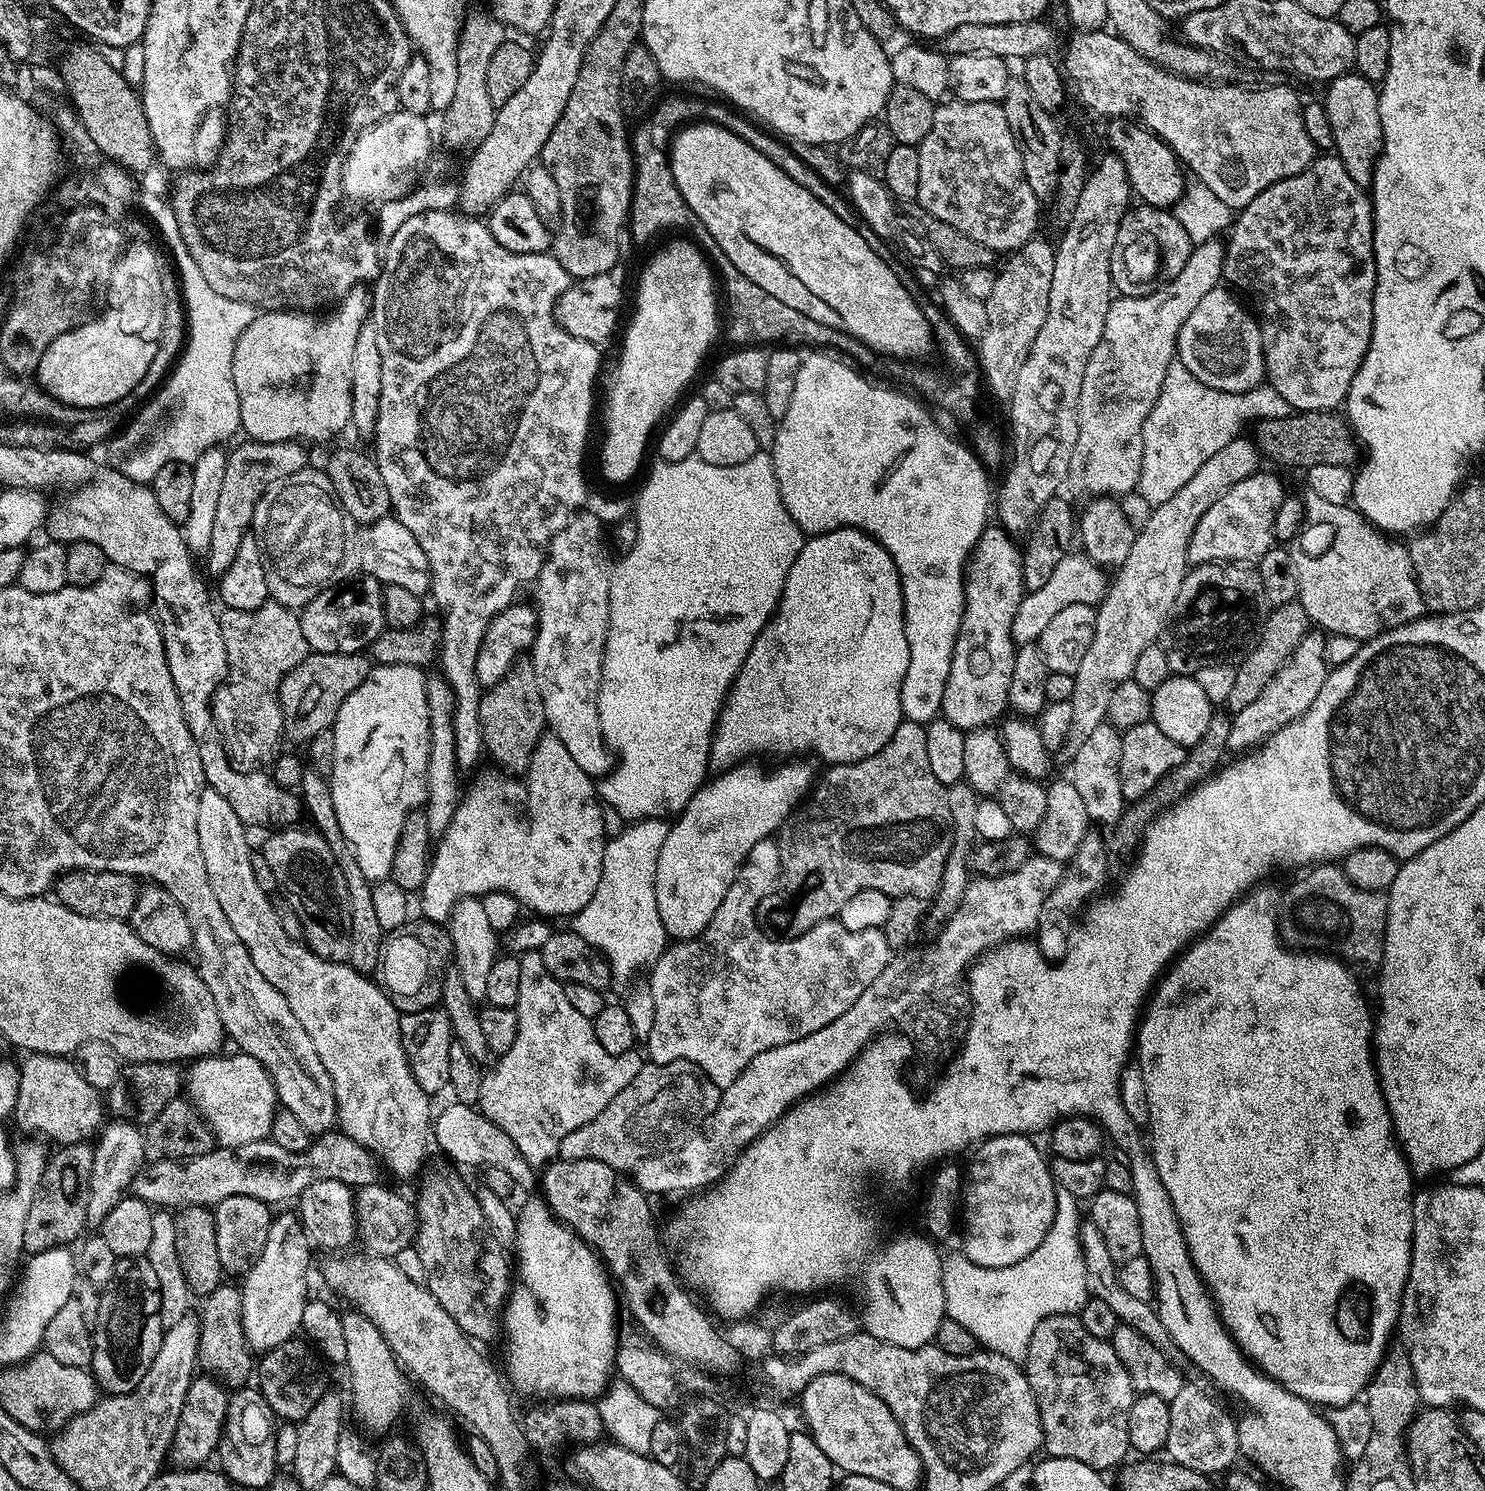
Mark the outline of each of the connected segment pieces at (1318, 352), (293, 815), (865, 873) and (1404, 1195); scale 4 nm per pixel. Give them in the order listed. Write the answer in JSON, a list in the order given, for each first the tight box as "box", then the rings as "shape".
[{"box":[1223,154,1376,413],"shape":[[[1320,154],[1308,165],[1306,170],[1302,170],[1282,182],[1274,182],[1274,186],[1262,190],[1262,194],[1258,194],[1258,198],[1254,198],[1254,202],[1239,209],[1227,236],[1228,244],[1226,240],[1226,247],[1223,249],[1223,279],[1229,280],[1227,283],[1233,289],[1241,288],[1252,299],[1251,307],[1254,309],[1254,315],[1260,326],[1267,383],[1271,384],[1274,390],[1278,390],[1278,394],[1282,394],[1282,398],[1286,398],[1286,402],[1290,402],[1290,406],[1297,413],[1327,412],[1339,409],[1347,401],[1350,382],[1354,378],[1354,374],[1358,374],[1358,366],[1362,366],[1362,358],[1370,346],[1370,334],[1374,322],[1376,259],[1374,258],[1372,201],[1369,193],[1360,188],[1358,182],[1354,182],[1354,178],[1350,178],[1350,174],[1346,174],[1346,166],[1342,166],[1339,156]]]},{"box":[46,470,302,826],"shape":[[[120,470],[100,472],[69,500],[49,511],[46,532],[47,528],[49,541],[65,546],[83,540],[94,542],[109,565],[150,578],[154,608],[164,633],[164,653],[170,666],[170,678],[174,678],[174,690],[178,690],[178,702],[182,702],[186,726],[194,738],[194,746],[198,746],[198,758],[202,758],[205,785],[218,790],[218,794],[234,806],[234,814],[238,814],[246,826],[295,825],[299,821],[296,819],[302,816],[302,800],[295,791],[280,788],[267,771],[242,772],[228,759],[224,737],[212,716],[214,697],[228,679],[228,659],[223,644],[218,642],[218,612],[208,601],[205,577],[200,577],[192,565],[194,556],[186,546],[181,525],[174,524],[162,514],[162,506],[158,506],[158,498],[154,498],[151,487],[134,482]]]},{"box":[758,719,954,938],"shape":[[[901,719],[898,730],[894,730],[890,742],[886,742],[886,746],[882,746],[882,750],[878,750],[878,754],[870,754],[870,758],[862,758],[853,764],[831,765],[827,769],[828,773],[821,780],[819,777],[807,803],[799,810],[793,811],[792,815],[780,825],[778,835],[775,837],[776,845],[780,851],[780,876],[776,879],[775,886],[772,887],[772,893],[764,898],[758,909],[763,923],[764,920],[768,923],[769,929],[767,928],[767,931],[769,933],[779,934],[784,938],[806,934],[811,928],[818,926],[818,922],[839,917],[842,906],[846,906],[846,902],[850,902],[850,898],[854,898],[854,894],[858,894],[858,890],[882,890],[882,894],[893,898],[897,896],[935,897],[942,878],[942,870],[946,866],[948,852],[952,848],[954,821],[948,805],[945,785],[940,784],[935,778],[933,771],[930,770],[930,758],[926,758],[924,730],[925,725],[923,724]]]},{"box":[1134,886,1414,1408],"shape":[[[1260,886],[1260,887],[1257,887],[1257,888],[1256,888],[1256,889],[1255,889],[1255,890],[1252,890],[1252,891],[1249,891],[1249,892],[1248,892],[1248,893],[1247,893],[1247,895],[1245,895],[1245,896],[1244,896],[1244,897],[1243,897],[1243,898],[1241,898],[1241,899],[1239,899],[1239,900],[1237,900],[1237,901],[1236,901],[1236,903],[1235,903],[1235,904],[1231,904],[1231,905],[1230,905],[1230,906],[1229,906],[1229,908],[1228,908],[1228,909],[1226,909],[1226,911],[1225,911],[1225,912],[1224,912],[1224,913],[1222,913],[1222,915],[1220,915],[1220,916],[1219,916],[1219,918],[1217,918],[1217,920],[1215,920],[1215,922],[1213,922],[1213,923],[1212,923],[1212,926],[1211,926],[1211,928],[1209,928],[1209,929],[1208,929],[1208,931],[1207,931],[1207,932],[1205,932],[1205,933],[1204,933],[1204,935],[1202,935],[1202,936],[1198,936],[1198,937],[1196,937],[1196,939],[1195,939],[1195,940],[1193,940],[1193,941],[1192,941],[1192,943],[1191,943],[1191,944],[1189,944],[1189,945],[1188,945],[1188,947],[1187,947],[1187,948],[1185,948],[1185,949],[1184,949],[1184,951],[1183,951],[1183,952],[1181,952],[1181,953],[1179,953],[1179,955],[1177,955],[1177,957],[1176,957],[1176,959],[1175,959],[1175,961],[1174,961],[1174,963],[1173,963],[1173,964],[1172,964],[1172,965],[1171,965],[1171,967],[1169,967],[1169,968],[1168,968],[1168,969],[1167,969],[1167,971],[1165,971],[1165,973],[1164,973],[1164,975],[1163,975],[1163,976],[1161,976],[1161,977],[1160,977],[1160,979],[1159,979],[1159,981],[1158,981],[1158,983],[1157,983],[1157,985],[1156,985],[1156,987],[1155,987],[1155,989],[1154,989],[1154,991],[1153,991],[1153,992],[1152,992],[1152,993],[1151,993],[1151,996],[1150,996],[1150,999],[1149,999],[1149,1000],[1148,1000],[1148,1001],[1147,1001],[1147,1004],[1146,1004],[1146,1007],[1145,1007],[1145,1008],[1144,1008],[1144,1009],[1143,1009],[1143,1012],[1142,1012],[1142,1019],[1141,1019],[1141,1020],[1140,1020],[1140,1021],[1139,1021],[1139,1024],[1138,1024],[1138,1031],[1137,1031],[1137,1033],[1136,1033],[1136,1035],[1135,1035],[1135,1037],[1134,1037],[1134,1056],[1135,1056],[1135,1059],[1136,1059],[1136,1056],[1137,1056],[1137,1058],[1138,1058],[1138,1059],[1140,1059],[1140,1061],[1138,1061],[1138,1067],[1139,1067],[1139,1068],[1140,1068],[1140,1070],[1141,1070],[1141,1074],[1142,1074],[1142,1081],[1143,1081],[1143,1082],[1144,1082],[1144,1083],[1145,1083],[1145,1088],[1146,1088],[1146,1102],[1147,1102],[1147,1103],[1148,1103],[1148,1110],[1149,1110],[1149,1118],[1148,1118],[1148,1123],[1147,1123],[1147,1127],[1148,1127],[1148,1128],[1149,1128],[1149,1129],[1151,1129],[1151,1128],[1152,1128],[1152,1140],[1151,1140],[1151,1139],[1150,1139],[1150,1151],[1151,1151],[1151,1154],[1152,1154],[1152,1157],[1153,1157],[1153,1158],[1154,1158],[1154,1166],[1158,1166],[1158,1178],[1162,1178],[1162,1186],[1166,1186],[1166,1194],[1170,1194],[1170,1202],[1172,1202],[1172,1203],[1173,1203],[1173,1204],[1174,1204],[1174,1214],[1178,1214],[1178,1222],[1179,1222],[1179,1223],[1180,1223],[1180,1225],[1181,1225],[1181,1226],[1182,1226],[1182,1234],[1183,1234],[1183,1235],[1184,1235],[1184,1237],[1185,1237],[1185,1238],[1186,1238],[1186,1246],[1187,1246],[1187,1247],[1188,1247],[1188,1249],[1189,1249],[1189,1250],[1190,1250],[1190,1254],[1191,1254],[1191,1255],[1192,1255],[1192,1261],[1193,1261],[1193,1262],[1194,1262],[1194,1266],[1195,1266],[1195,1267],[1196,1267],[1196,1268],[1197,1268],[1197,1270],[1198,1270],[1198,1271],[1200,1271],[1200,1277],[1202,1277],[1202,1279],[1203,1279],[1203,1280],[1204,1280],[1204,1282],[1205,1282],[1205,1284],[1207,1284],[1207,1286],[1208,1286],[1208,1291],[1209,1291],[1209,1292],[1211,1292],[1211,1293],[1212,1293],[1212,1299],[1213,1299],[1213,1300],[1215,1300],[1215,1302],[1216,1302],[1216,1307],[1217,1307],[1217,1308],[1219,1308],[1219,1309],[1220,1309],[1220,1316],[1221,1316],[1221,1318],[1222,1318],[1222,1319],[1224,1319],[1224,1324],[1225,1324],[1225,1326],[1226,1326],[1226,1327],[1228,1327],[1228,1332],[1229,1332],[1229,1333],[1230,1333],[1230,1335],[1232,1335],[1232,1336],[1233,1336],[1233,1338],[1234,1338],[1234,1339],[1236,1339],[1236,1344],[1237,1344],[1237,1345],[1238,1345],[1238,1346],[1239,1346],[1239,1348],[1240,1348],[1240,1349],[1242,1349],[1242,1351],[1243,1351],[1243,1352],[1244,1352],[1244,1355],[1245,1355],[1245,1356],[1247,1356],[1247,1357],[1248,1357],[1248,1359],[1249,1359],[1249,1360],[1251,1360],[1251,1361],[1252,1361],[1252,1363],[1253,1363],[1253,1364],[1255,1364],[1255,1365],[1256,1365],[1256,1367],[1257,1367],[1257,1368],[1259,1368],[1259,1369],[1260,1369],[1260,1371],[1261,1371],[1261,1372],[1263,1372],[1263,1373],[1264,1373],[1264,1374],[1266,1374],[1266,1375],[1268,1375],[1268,1376],[1269,1376],[1269,1377],[1270,1377],[1270,1379],[1274,1379],[1274,1380],[1276,1380],[1276,1381],[1277,1381],[1277,1382],[1278,1382],[1278,1383],[1280,1383],[1280,1384],[1281,1384],[1281,1385],[1282,1385],[1282,1387],[1285,1387],[1285,1388],[1286,1388],[1286,1390],[1288,1390],[1288,1391],[1290,1391],[1290,1392],[1292,1392],[1292,1394],[1296,1394],[1296,1395],[1298,1395],[1298,1396],[1300,1396],[1300,1398],[1302,1398],[1302,1399],[1304,1399],[1304,1400],[1308,1400],[1308,1401],[1309,1401],[1309,1403],[1311,1403],[1311,1404],[1312,1404],[1312,1405],[1313,1405],[1313,1406],[1323,1406],[1323,1407],[1324,1407],[1324,1408],[1328,1408],[1328,1407],[1340,1407],[1340,1406],[1346,1406],[1346,1404],[1347,1404],[1347,1403],[1350,1403],[1350,1402],[1352,1402],[1352,1401],[1355,1401],[1355,1400],[1356,1400],[1356,1399],[1357,1399],[1357,1397],[1359,1397],[1359,1396],[1360,1396],[1360,1395],[1361,1395],[1361,1393],[1363,1393],[1363,1392],[1364,1392],[1364,1391],[1365,1391],[1365,1388],[1367,1388],[1367,1386],[1368,1386],[1368,1384],[1369,1384],[1369,1383],[1370,1383],[1370,1381],[1371,1381],[1371,1378],[1372,1378],[1372,1375],[1374,1375],[1374,1374],[1375,1374],[1375,1371],[1376,1371],[1376,1370],[1378,1370],[1378,1368],[1379,1368],[1379,1364],[1380,1364],[1380,1363],[1381,1363],[1381,1362],[1383,1362],[1383,1358],[1384,1358],[1384,1355],[1385,1355],[1385,1353],[1386,1353],[1386,1352],[1388,1352],[1388,1350],[1389,1350],[1389,1348],[1390,1348],[1390,1341],[1389,1341],[1389,1342],[1388,1342],[1388,1339],[1390,1339],[1390,1338],[1391,1338],[1391,1336],[1392,1336],[1392,1339],[1393,1339],[1393,1336],[1394,1336],[1394,1329],[1395,1329],[1395,1328],[1396,1328],[1396,1327],[1397,1327],[1397,1324],[1398,1324],[1398,1321],[1399,1321],[1399,1319],[1400,1319],[1400,1303],[1401,1303],[1401,1302],[1402,1302],[1402,1294],[1403,1294],[1403,1293],[1404,1293],[1404,1287],[1405,1287],[1405,1286],[1406,1286],[1406,1282],[1407,1282],[1407,1281],[1408,1281],[1408,1275],[1409,1275],[1409,1274],[1410,1274],[1410,1262],[1411,1262],[1411,1261],[1412,1261],[1412,1198],[1413,1198],[1413,1195],[1414,1195],[1414,1187],[1413,1187],[1413,1188],[1412,1188],[1412,1180],[1413,1180],[1413,1181],[1414,1181],[1414,1173],[1413,1173],[1413,1171],[1412,1171],[1412,1169],[1411,1169],[1411,1168],[1409,1168],[1409,1167],[1408,1167],[1408,1157],[1407,1157],[1407,1156],[1405,1156],[1405,1155],[1404,1155],[1404,1153],[1403,1153],[1403,1152],[1401,1152],[1401,1150],[1400,1150],[1400,1146],[1399,1146],[1399,1144],[1397,1144],[1397,1143],[1396,1143],[1396,1141],[1395,1141],[1395,1139],[1394,1139],[1394,1133],[1393,1133],[1393,1131],[1392,1131],[1392,1116],[1391,1116],[1391,1114],[1389,1114],[1389,1112],[1388,1112],[1388,1104],[1387,1104],[1387,1102],[1385,1102],[1385,1100],[1384,1100],[1384,1091],[1382,1091],[1382,1090],[1381,1090],[1381,1089],[1380,1089],[1380,1076],[1379,1076],[1379,1074],[1377,1074],[1377,1073],[1376,1073],[1376,1066],[1375,1066],[1375,1063],[1374,1063],[1374,1012],[1373,1012],[1373,1009],[1372,1009],[1372,1008],[1371,1008],[1371,1007],[1370,1007],[1370,1008],[1369,1008],[1369,1009],[1368,1009],[1368,1000],[1367,1000],[1367,998],[1366,998],[1366,997],[1364,997],[1364,992],[1363,992],[1363,990],[1362,990],[1362,989],[1360,989],[1360,984],[1359,984],[1359,982],[1358,982],[1358,981],[1356,981],[1356,976],[1357,976],[1357,973],[1356,973],[1356,972],[1355,972],[1355,971],[1353,971],[1353,969],[1352,969],[1352,968],[1351,968],[1351,967],[1349,967],[1349,965],[1348,965],[1348,964],[1347,964],[1347,963],[1345,963],[1345,961],[1343,961],[1343,960],[1341,960],[1341,959],[1339,959],[1339,958],[1337,958],[1337,957],[1336,957],[1336,956],[1335,956],[1335,955],[1332,955],[1332,954],[1325,954],[1325,953],[1324,953],[1324,952],[1323,952],[1323,951],[1320,951],[1320,950],[1293,950],[1293,949],[1292,949],[1292,948],[1291,948],[1291,947],[1288,947],[1288,946],[1286,946],[1286,945],[1285,945],[1285,943],[1284,943],[1284,941],[1283,941],[1283,940],[1281,940],[1281,939],[1280,939],[1280,929],[1279,929],[1279,928],[1277,928],[1277,927],[1276,927],[1276,909],[1277,909],[1277,905],[1276,905],[1276,904],[1275,904],[1275,903],[1274,903],[1274,896],[1273,896],[1273,900],[1272,900],[1272,896],[1271,896],[1271,894],[1270,894],[1270,893],[1268,893],[1268,892],[1267,892],[1267,890],[1266,890],[1266,889],[1264,889],[1264,886]]]}]

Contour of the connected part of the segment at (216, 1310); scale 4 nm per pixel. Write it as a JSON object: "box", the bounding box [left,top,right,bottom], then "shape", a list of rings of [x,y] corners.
{"box":[196,1282,254,1389],"shape":[[[223,1282],[208,1296],[203,1297],[204,1314],[199,1315],[200,1338],[196,1359],[207,1375],[216,1377],[229,1389],[243,1388],[254,1376],[254,1353],[246,1342],[246,1330],[242,1328],[242,1294],[232,1282]]]}

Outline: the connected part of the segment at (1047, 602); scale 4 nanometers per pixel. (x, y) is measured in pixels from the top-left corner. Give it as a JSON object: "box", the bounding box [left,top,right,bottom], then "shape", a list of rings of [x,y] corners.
{"box":[1012,554,1110,646],"shape":[[[1069,554],[1064,556],[1062,562],[1058,562],[1054,574],[1050,574],[1050,578],[1040,589],[1033,592],[1025,591],[1022,602],[1018,606],[1018,614],[1014,614],[1012,643],[1017,646],[1036,644],[1042,630],[1046,630],[1050,618],[1054,618],[1054,614],[1059,614],[1060,611],[1066,610],[1066,606],[1074,606],[1075,604],[1099,605],[1104,598],[1104,593],[1110,587],[1109,577],[1107,575],[1104,577],[1104,574],[1106,574],[1105,569],[1094,563],[1088,555]]]}

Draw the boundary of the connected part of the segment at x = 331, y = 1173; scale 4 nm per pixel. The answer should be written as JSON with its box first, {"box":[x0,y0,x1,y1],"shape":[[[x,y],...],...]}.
{"box":[130,1130,382,1210],"shape":[[[333,1130],[317,1135],[305,1152],[291,1152],[269,1138],[246,1142],[246,1146],[237,1148],[217,1146],[189,1160],[154,1160],[140,1169],[130,1192],[160,1210],[215,1206],[222,1198],[238,1194],[277,1206],[287,1200],[295,1201],[316,1180],[337,1180],[357,1190],[379,1181],[380,1172],[382,1165],[372,1151],[345,1136],[343,1131]]]}

